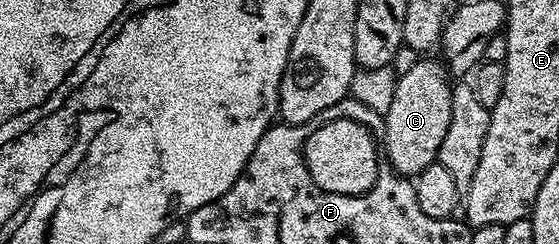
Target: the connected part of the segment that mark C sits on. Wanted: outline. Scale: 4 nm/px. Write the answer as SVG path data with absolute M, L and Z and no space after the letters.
M418 59L411 67L411 71L400 74L397 79L397 86L395 87L395 99L391 99L391 107L384 113L385 118L385 153L389 157L389 161L393 165L396 173L401 174L402 177L414 178L419 171L423 171L423 167L427 167L433 161L437 160L437 152L443 143L443 135L447 135L447 127L451 127L451 111L453 110L453 85L451 84L450 74L447 72L444 64L440 60L425 61L429 59Z

